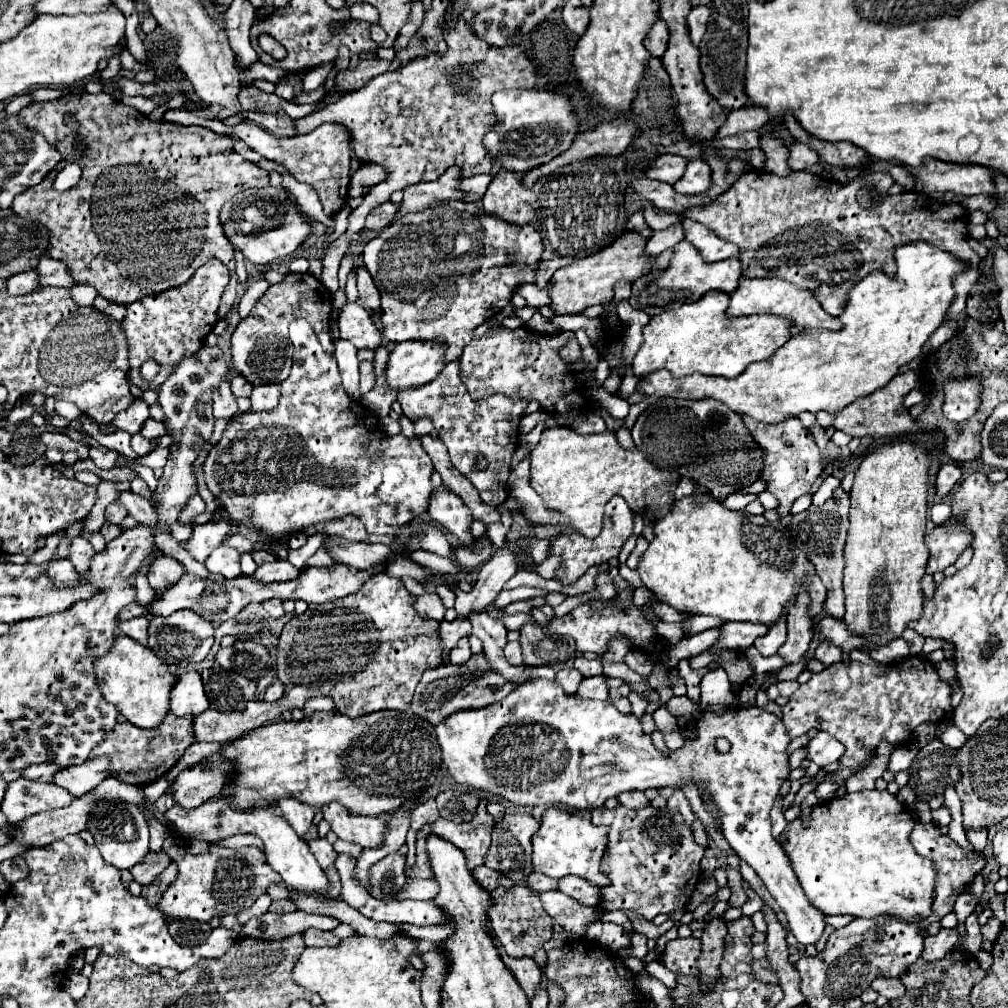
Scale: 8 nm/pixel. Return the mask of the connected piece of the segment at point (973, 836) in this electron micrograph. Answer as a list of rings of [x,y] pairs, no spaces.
[[[985,828],[967,830],[966,837],[973,845],[975,851],[978,851],[978,853],[984,851],[988,840],[987,830]]]

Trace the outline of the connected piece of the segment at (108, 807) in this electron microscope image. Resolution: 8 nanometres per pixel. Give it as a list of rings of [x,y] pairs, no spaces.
[[[98,801],[92,807],[90,823],[86,829],[92,833],[96,847],[100,849],[106,863],[114,865],[116,869],[132,869],[148,851],[148,823],[142,811],[136,805],[128,805],[124,801]]]

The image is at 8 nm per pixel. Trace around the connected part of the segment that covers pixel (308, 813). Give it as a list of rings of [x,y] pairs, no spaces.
[[[284,797],[284,799],[278,799],[278,809],[282,811],[282,815],[286,817],[286,821],[294,827],[294,831],[300,835],[300,837],[304,837],[304,833],[310,829],[310,825],[312,825],[312,817],[314,817],[314,813],[316,813],[316,809],[314,807],[310,807],[310,805],[306,805],[306,803],[300,803],[300,801],[296,801],[296,799],[288,799],[288,797]]]

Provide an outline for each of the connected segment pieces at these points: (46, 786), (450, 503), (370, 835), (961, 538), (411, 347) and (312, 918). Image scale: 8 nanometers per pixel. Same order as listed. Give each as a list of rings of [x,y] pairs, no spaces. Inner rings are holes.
[[[26,777],[12,781],[4,795],[4,815],[10,823],[20,823],[30,815],[52,811],[58,807],[68,807],[72,797],[68,791],[54,783],[38,783]]]
[[[440,485],[438,489],[432,491],[428,501],[428,515],[434,521],[438,521],[448,533],[456,535],[462,541],[462,545],[474,547],[470,535],[470,523],[472,523],[470,509],[448,485]]]
[[[340,803],[322,805],[320,811],[340,839],[360,843],[362,847],[378,847],[378,843],[382,843],[382,833],[386,831],[386,825],[378,817],[352,815]]]
[[[934,527],[932,533],[926,535],[926,545],[930,549],[930,561],[926,571],[934,575],[936,571],[944,571],[946,567],[954,565],[958,555],[970,547],[972,535],[968,529],[944,529],[944,527]]]
[[[398,343],[390,353],[386,379],[392,389],[418,387],[430,383],[444,369],[446,347],[442,343]]]
[[[294,911],[288,915],[274,915],[274,913],[264,913],[262,917],[250,919],[242,927],[242,935],[258,937],[264,941],[272,939],[286,939],[292,933],[306,931],[310,927],[322,929],[322,931],[332,931],[340,925],[338,919],[334,917],[324,917],[324,915],[310,915],[304,911]]]

